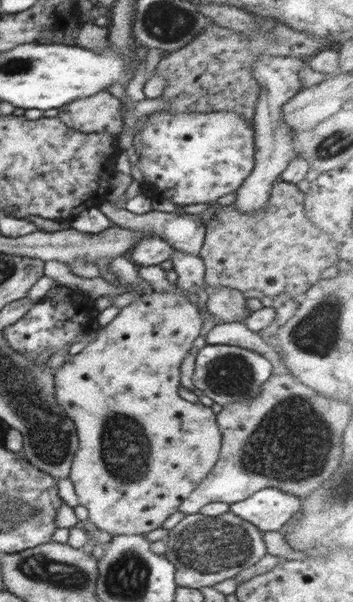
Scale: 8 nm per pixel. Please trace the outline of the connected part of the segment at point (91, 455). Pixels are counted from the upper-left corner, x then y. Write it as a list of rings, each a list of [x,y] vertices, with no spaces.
[[[155,291],[141,294],[131,304],[120,308],[117,316],[98,330],[95,340],[90,341],[81,352],[72,356],[68,355],[65,363],[55,370],[55,399],[67,417],[73,421],[79,441],[79,447],[75,451],[70,467],[69,478],[74,485],[79,505],[85,507],[89,513],[88,521],[93,522],[97,529],[107,531],[112,536],[148,534],[161,528],[165,520],[179,510],[181,502],[190,497],[191,492],[205,479],[218,460],[222,436],[215,413],[200,403],[193,404],[181,399],[178,393],[181,363],[193,348],[193,341],[201,333],[202,319],[200,310],[185,296],[174,292],[157,293]]]

